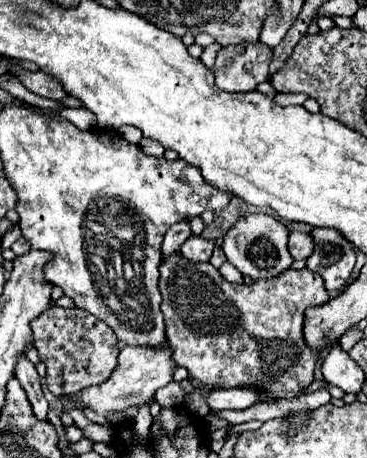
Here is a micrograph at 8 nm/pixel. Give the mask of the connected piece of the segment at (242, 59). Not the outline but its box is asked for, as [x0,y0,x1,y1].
[211,42,271,92]

